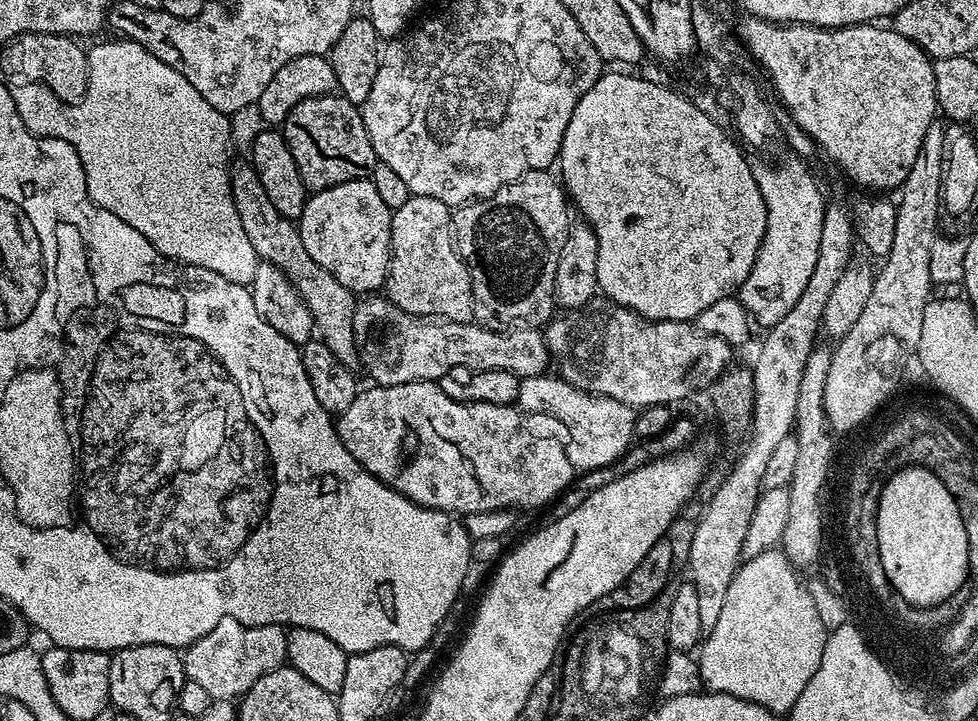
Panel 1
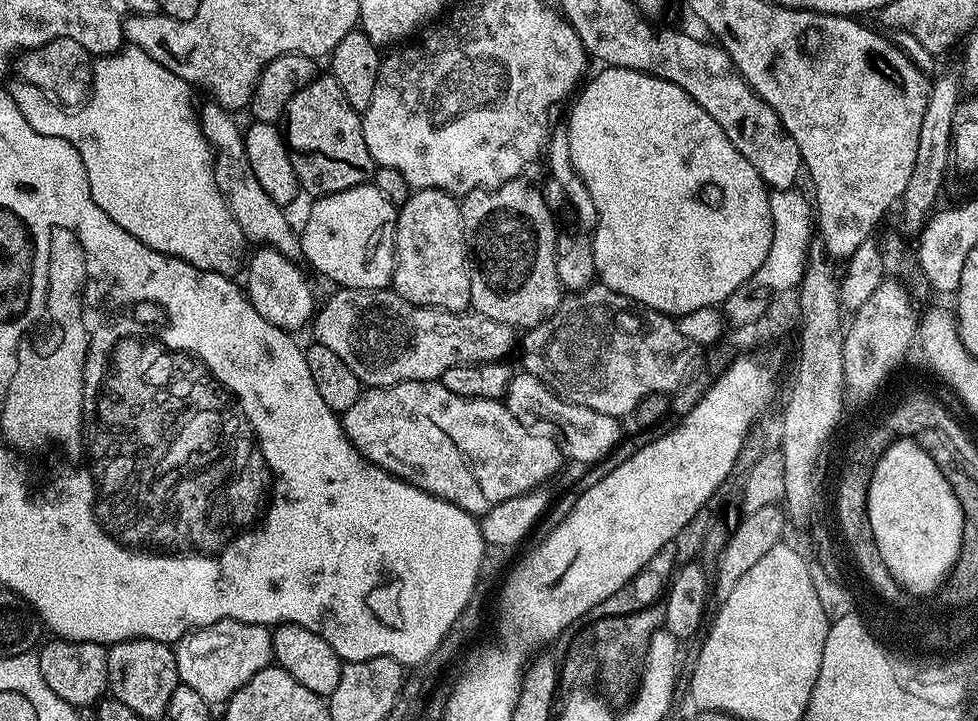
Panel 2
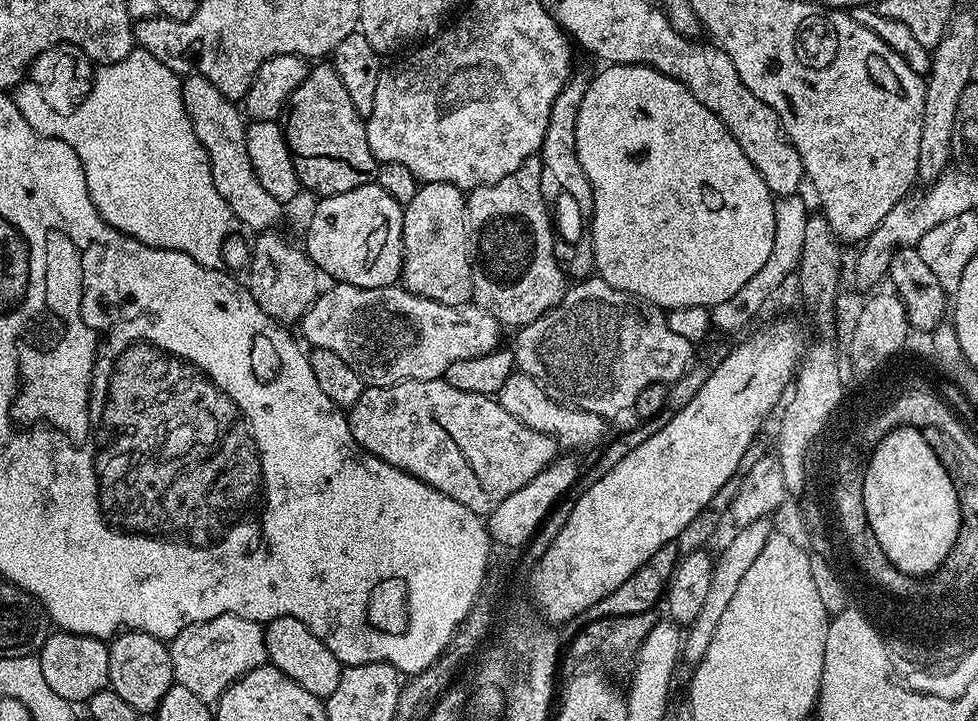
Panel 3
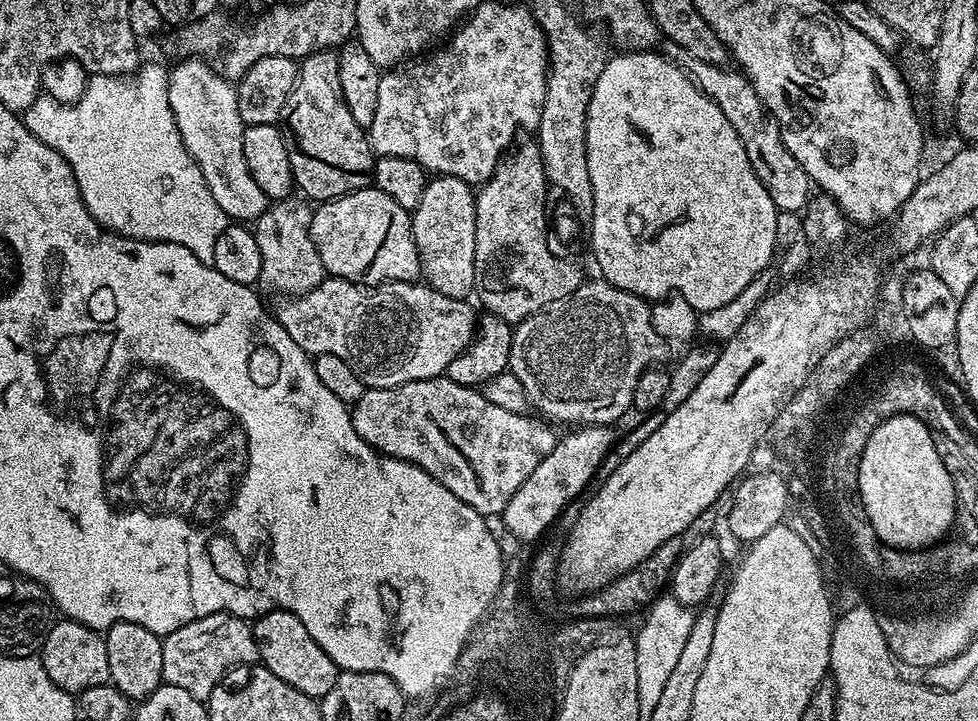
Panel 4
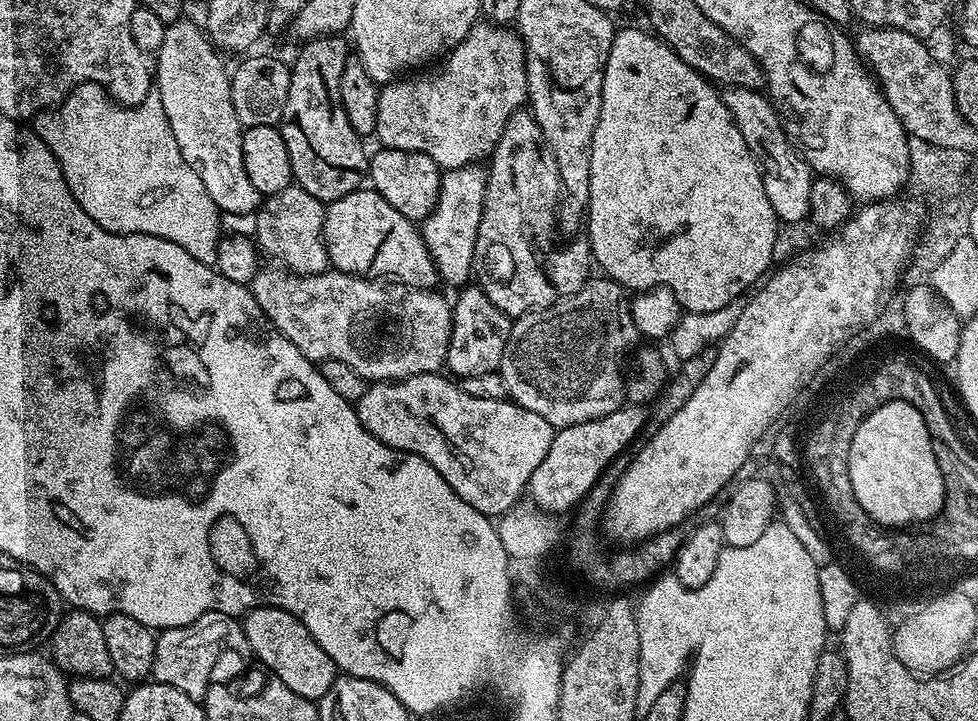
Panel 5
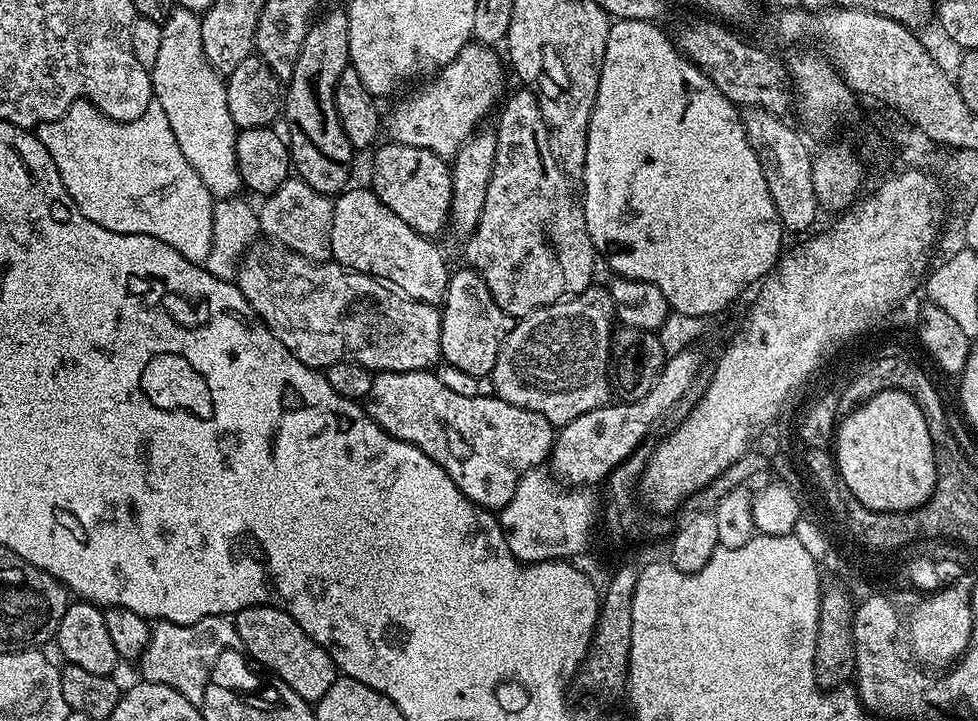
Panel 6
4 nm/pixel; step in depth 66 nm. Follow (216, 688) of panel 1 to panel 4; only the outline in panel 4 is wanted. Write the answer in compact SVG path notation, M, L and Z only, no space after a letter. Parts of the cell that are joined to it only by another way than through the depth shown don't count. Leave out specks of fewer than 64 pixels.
M215 612L206 618L198 618L178 630L174 630L170 635L163 637L162 646L162 674L164 683L182 686L182 690L187 690L189 694L194 694L194 698L207 701L214 689L221 687L224 675L231 668L236 668L239 664L252 666L260 659L258 646L254 642L252 624L247 619L239 616L232 616L228 612Z

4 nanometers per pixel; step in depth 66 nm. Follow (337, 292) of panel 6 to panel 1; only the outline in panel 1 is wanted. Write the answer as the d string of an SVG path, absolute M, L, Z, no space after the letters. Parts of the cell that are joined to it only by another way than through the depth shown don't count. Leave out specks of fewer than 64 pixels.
M380 294L365 295L357 303L352 314L352 329L356 331L359 363L364 363L377 385L415 380L438 382L454 366L466 366L475 372L506 370L524 379L543 375L551 361L547 339L537 327L513 326L501 330L475 322L421 318L406 314Z

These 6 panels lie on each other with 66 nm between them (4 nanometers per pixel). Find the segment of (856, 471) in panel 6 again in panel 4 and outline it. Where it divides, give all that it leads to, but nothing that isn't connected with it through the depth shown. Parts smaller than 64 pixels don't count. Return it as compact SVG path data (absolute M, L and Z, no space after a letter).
M892 416L882 420L872 431L860 456L856 487L859 503L867 504L868 512L871 512L872 520L885 540L896 544L916 544L920 549L926 549L943 541L953 527L956 518L954 482L938 456L936 437L916 416Z

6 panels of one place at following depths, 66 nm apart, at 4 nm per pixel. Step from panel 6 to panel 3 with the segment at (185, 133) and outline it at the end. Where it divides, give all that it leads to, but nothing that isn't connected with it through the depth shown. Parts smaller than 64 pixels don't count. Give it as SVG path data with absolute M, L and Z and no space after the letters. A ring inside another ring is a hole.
M189 75L183 81L182 87L184 105L188 115L192 117L194 134L208 151L208 165L214 178L214 186L230 206L233 217L239 223L241 220L246 227L253 228L253 233L256 234L275 229L275 224L280 220L282 206L278 198L262 190L262 182L258 182L258 174L254 174L254 166L250 166L250 154L246 154L244 141L246 120L241 109L234 106L233 101L227 100L213 84L206 82L206 78L201 76ZM211 112L228 112L228 116L222 117L221 120L207 120L204 116L210 115Z

